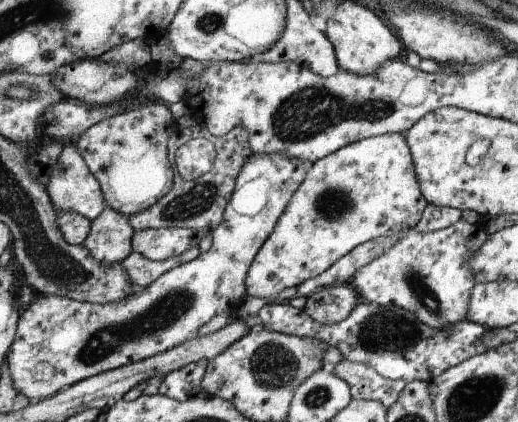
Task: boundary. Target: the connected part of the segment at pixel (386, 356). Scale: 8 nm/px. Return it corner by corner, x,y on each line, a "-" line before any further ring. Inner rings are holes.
270,302
260,311
262,326
269,331
276,331
286,335
296,335
298,337
312,337
320,340
324,345
338,348
344,358
354,360
354,362
364,362
374,366
382,376
392,380
406,380
407,383
414,380
432,380
434,376
444,374
449,368
459,365
461,362
478,355
483,351
483,338
488,332
494,332
488,326
482,326
472,321
460,322
447,329
430,328
428,324
422,322
414,312
410,312
399,306
384,306
376,302
361,302
352,310
352,314
334,326
326,326
310,318
304,309
296,309
289,303

